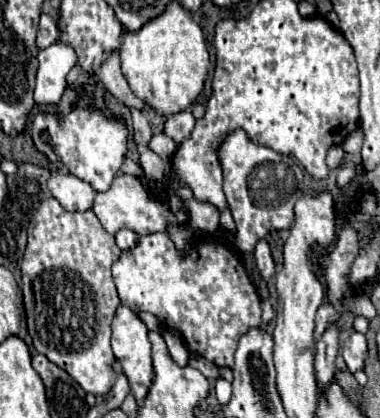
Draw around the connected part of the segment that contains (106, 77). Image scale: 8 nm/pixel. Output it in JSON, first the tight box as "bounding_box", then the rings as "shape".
{"bounding_box":[100,51,144,109],"shape":[[[114,51],[100,67],[100,79],[104,83],[104,87],[120,101],[124,103],[126,107],[136,107],[136,109],[142,109],[144,103],[128,89],[126,85],[126,79],[124,75],[120,73],[120,57],[118,57],[118,51]]]}

